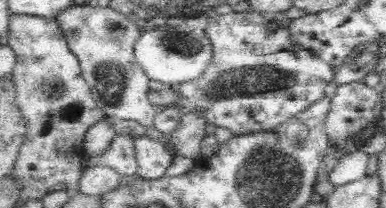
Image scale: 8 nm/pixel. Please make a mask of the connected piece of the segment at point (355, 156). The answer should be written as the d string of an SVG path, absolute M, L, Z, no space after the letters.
M353 150L341 156L337 164L329 170L326 185L336 187L363 178L367 174L365 170L369 157L363 150Z

